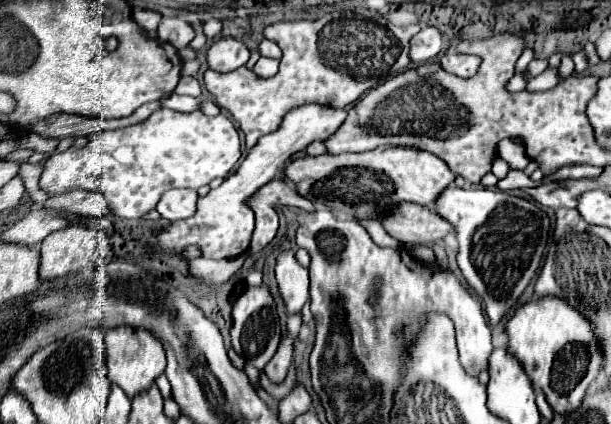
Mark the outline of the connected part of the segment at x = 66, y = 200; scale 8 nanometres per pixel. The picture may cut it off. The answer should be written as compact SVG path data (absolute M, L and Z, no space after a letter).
M71 191L71 195L57 195L49 197L45 201L47 209L55 211L71 211L77 215L91 215L91 217L109 217L111 211L107 211L107 199L99 193L89 191Z

